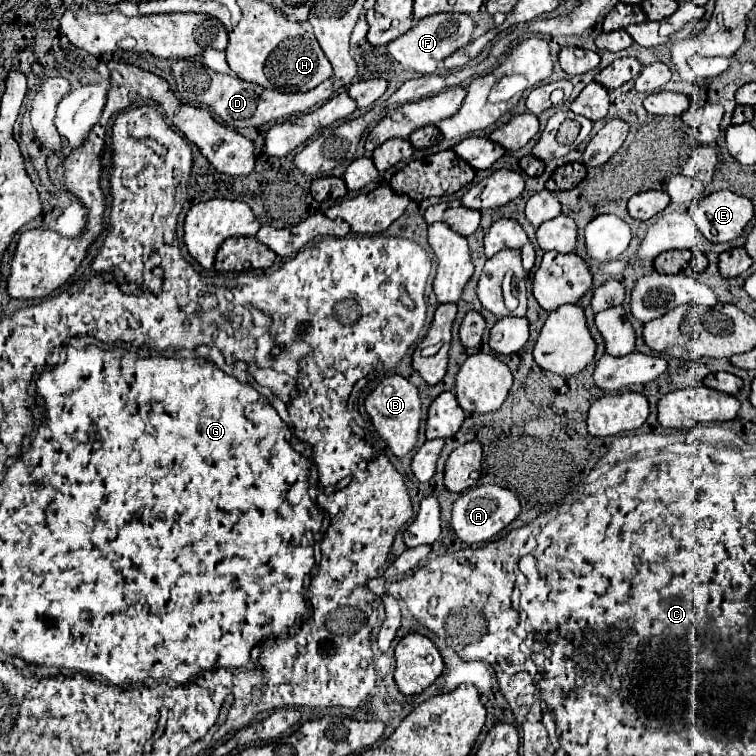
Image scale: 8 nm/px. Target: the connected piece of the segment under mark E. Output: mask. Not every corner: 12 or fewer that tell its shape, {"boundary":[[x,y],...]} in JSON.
{"boundary":[[719,190],[689,214],[707,240],[735,240],[753,218],[745,196]]}

